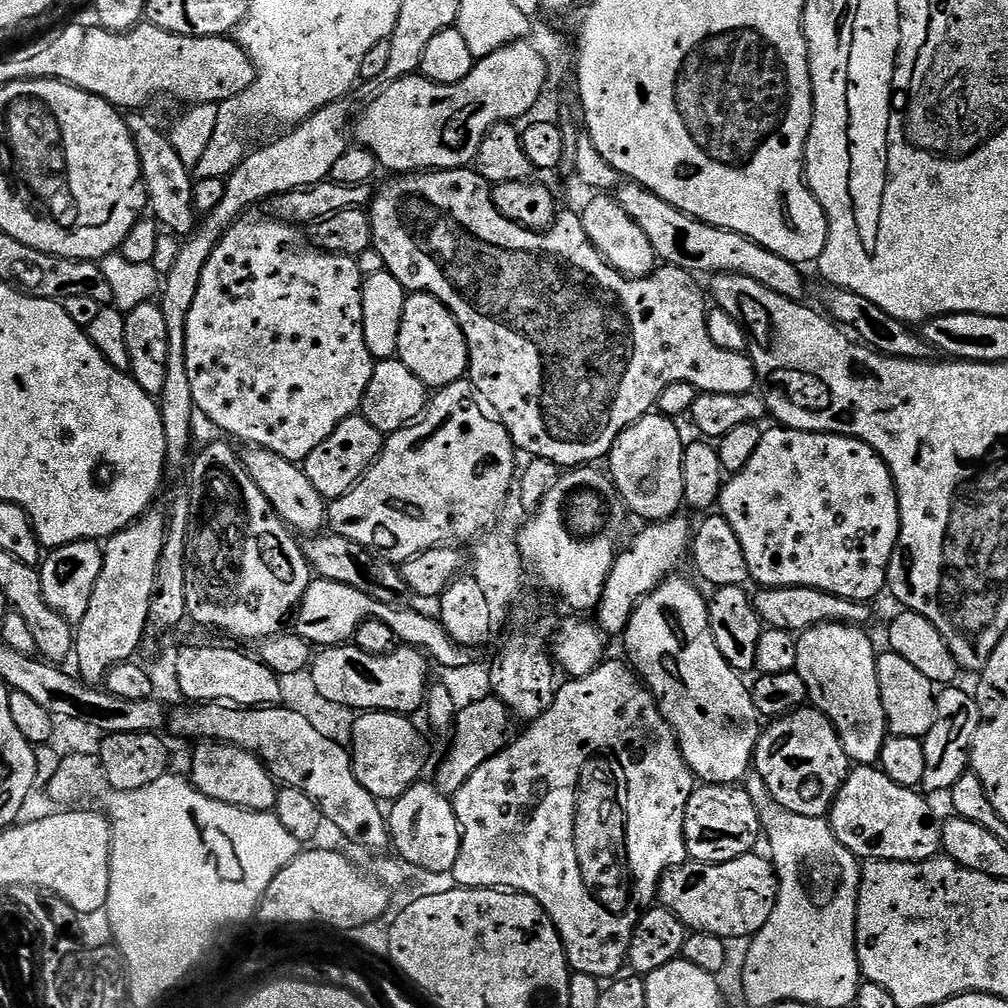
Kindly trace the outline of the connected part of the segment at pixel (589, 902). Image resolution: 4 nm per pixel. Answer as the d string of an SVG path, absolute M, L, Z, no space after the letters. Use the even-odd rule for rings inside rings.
M605 659L590 674L565 679L556 689L550 710L531 721L525 727L528 729L517 740L515 737L497 756L482 762L482 766L470 774L466 786L462 786L462 790L451 797L462 831L461 853L450 873L451 879L456 879L453 881L461 888L498 888L524 892L534 898L548 911L548 916L558 930L569 969L595 976L601 982L611 981L625 971L632 935L642 913L657 903L660 880L665 872L680 867L689 859L684 841L684 815L686 802L690 802L690 794L698 786L696 777L680 753L680 743L676 741L675 732L669 726L668 719L660 713L656 697L642 683L639 675L621 660Z

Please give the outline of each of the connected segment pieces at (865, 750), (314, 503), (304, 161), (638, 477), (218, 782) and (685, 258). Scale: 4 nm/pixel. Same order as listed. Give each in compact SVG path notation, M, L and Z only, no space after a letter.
M819 624L796 636L796 673L808 688L811 707L832 723L849 761L856 766L875 765L890 735L878 686L878 648L864 631L854 624Z
M255 446L241 447L239 453L244 469L250 474L250 478L254 478L254 482L258 482L258 490L266 494L270 506L289 529L297 533L316 534L325 527L326 501L318 494L318 490L314 490L314 486L310 486L310 478L306 478L299 463L282 458L282 454L274 454L274 450Z
M347 99L335 100L318 110L310 119L295 125L285 136L277 138L273 144L260 148L257 152L249 151L233 172L228 173L224 185L226 195L222 203L210 210L199 221L195 232L181 243L178 258L174 266L163 277L162 291L158 303L166 317L166 338L170 342L170 358L166 362L166 386L162 386L158 397L162 414L162 430L166 430L166 450L168 451L167 467L180 468L189 463L188 451L192 448L192 419L198 413L194 394L190 390L190 378L186 375L186 318L190 318L190 306L198 294L198 282L202 282L202 270L210 254L218 246L225 232L245 215L251 204L271 201L273 196L284 192L293 192L311 184L321 184L331 177L334 162L350 147L348 141L348 103Z
M643 416L616 439L606 457L607 471L616 484L618 494L624 499L625 509L631 515L633 512L641 516L644 522L670 520L684 504L682 458L686 440L680 437L680 428L676 424L679 423L671 416Z
M200 742L193 748L196 749L192 752L190 782L199 792L251 812L272 812L275 809L278 781L255 754L232 744L215 742Z
M621 183L615 189L614 198L642 226L646 238L650 238L650 246L654 246L657 257L665 265L673 268L684 268L687 272L701 274L719 274L733 272L746 278L754 278L754 282L762 282L766 290L774 290L774 294L782 294L791 300L803 301L804 280L800 277L801 269L791 264L786 258L766 250L766 246L758 246L748 236L731 232L725 228L716 228L712 224L703 224L684 212L680 212L670 202L658 198L648 192L641 184Z

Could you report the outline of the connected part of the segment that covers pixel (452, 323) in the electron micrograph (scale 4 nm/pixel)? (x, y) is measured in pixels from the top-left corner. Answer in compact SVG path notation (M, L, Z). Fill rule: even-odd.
M427 294L405 299L402 330L398 334L398 358L430 390L439 390L465 379L468 370L466 338L447 306Z

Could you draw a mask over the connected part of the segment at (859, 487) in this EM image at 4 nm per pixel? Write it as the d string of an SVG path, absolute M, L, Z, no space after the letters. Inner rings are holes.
M772 426L772 429L764 432L762 442L758 442L754 458L750 458L743 470L735 473L721 488L718 512L726 518L726 522L730 522L730 530L738 534L738 542L742 542L742 554L746 554L749 577L753 581L757 580L757 585L766 588L810 586L834 594L838 598L861 602L872 602L880 591L885 591L888 583L888 563L892 560L892 551L896 548L896 539L900 536L900 504L896 501L896 484L884 464L884 459L866 442L855 440L852 436L835 436L833 432L803 432L783 426Z

